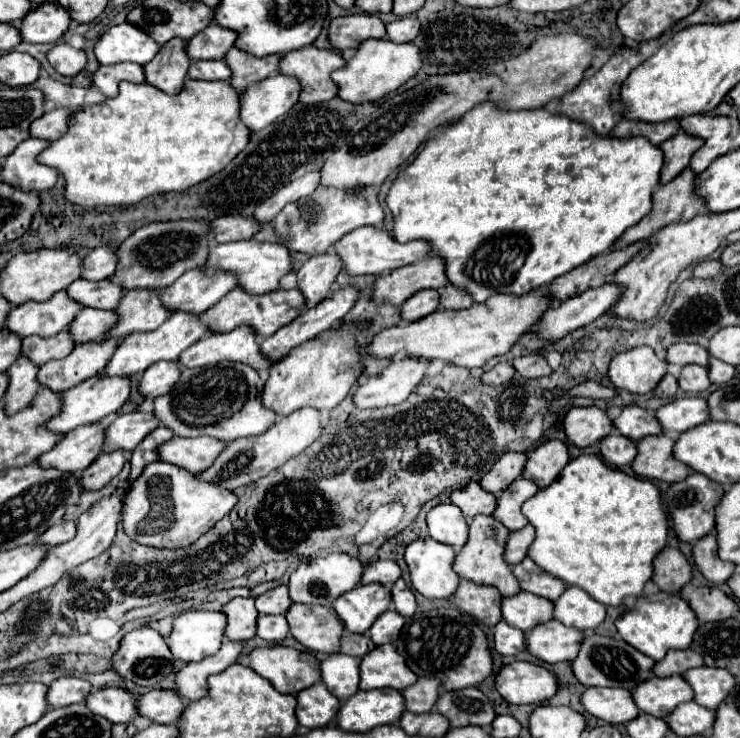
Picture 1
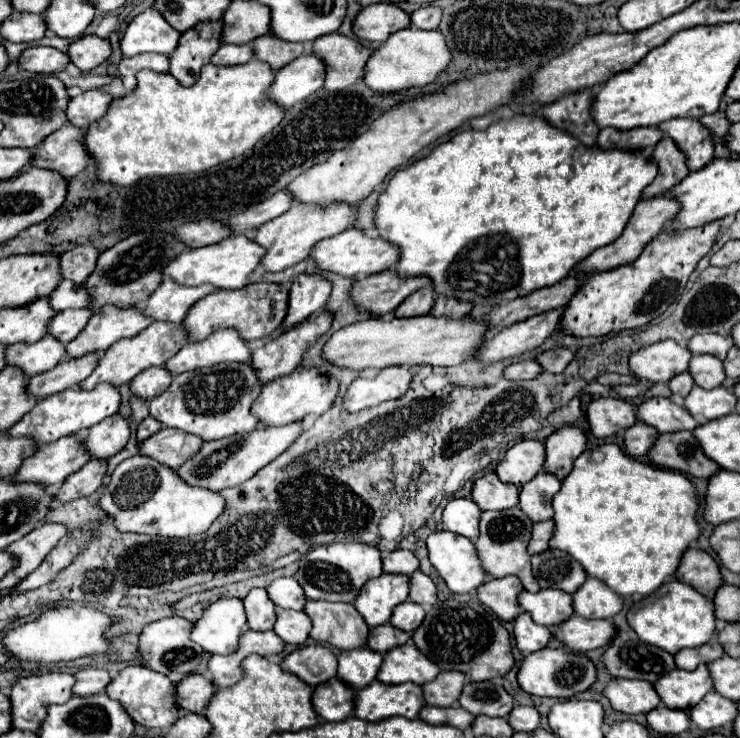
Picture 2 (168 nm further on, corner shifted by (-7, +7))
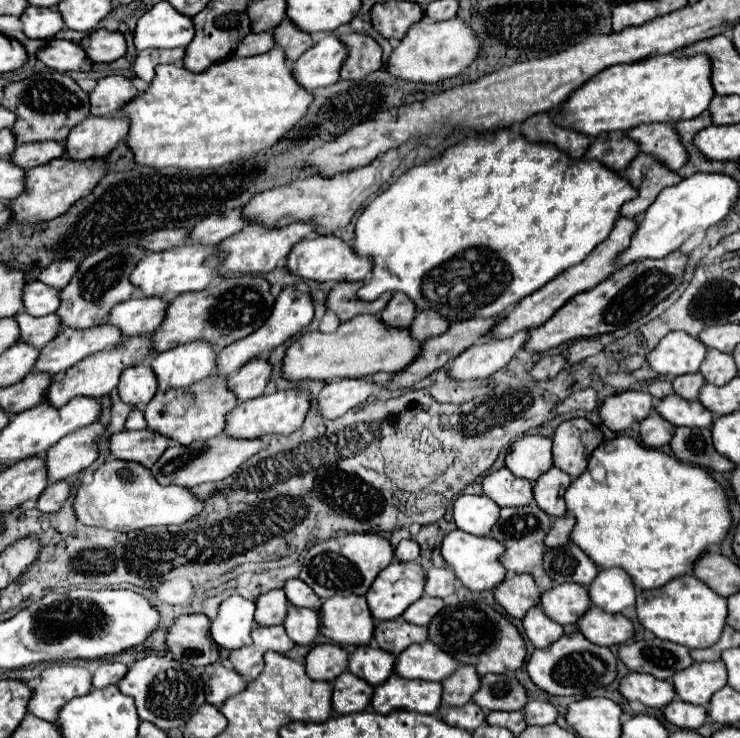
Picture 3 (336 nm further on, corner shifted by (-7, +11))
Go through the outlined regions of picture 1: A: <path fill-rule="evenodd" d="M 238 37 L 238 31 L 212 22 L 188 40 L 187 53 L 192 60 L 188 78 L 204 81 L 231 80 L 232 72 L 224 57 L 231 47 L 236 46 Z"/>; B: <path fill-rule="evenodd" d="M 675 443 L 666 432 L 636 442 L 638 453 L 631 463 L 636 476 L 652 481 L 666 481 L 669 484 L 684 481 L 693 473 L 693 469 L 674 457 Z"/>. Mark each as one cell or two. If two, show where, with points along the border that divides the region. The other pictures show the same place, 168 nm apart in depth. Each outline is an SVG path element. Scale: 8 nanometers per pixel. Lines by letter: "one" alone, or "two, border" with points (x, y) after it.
A: two, border (223, 59), (196, 59), (192, 61)
B: one

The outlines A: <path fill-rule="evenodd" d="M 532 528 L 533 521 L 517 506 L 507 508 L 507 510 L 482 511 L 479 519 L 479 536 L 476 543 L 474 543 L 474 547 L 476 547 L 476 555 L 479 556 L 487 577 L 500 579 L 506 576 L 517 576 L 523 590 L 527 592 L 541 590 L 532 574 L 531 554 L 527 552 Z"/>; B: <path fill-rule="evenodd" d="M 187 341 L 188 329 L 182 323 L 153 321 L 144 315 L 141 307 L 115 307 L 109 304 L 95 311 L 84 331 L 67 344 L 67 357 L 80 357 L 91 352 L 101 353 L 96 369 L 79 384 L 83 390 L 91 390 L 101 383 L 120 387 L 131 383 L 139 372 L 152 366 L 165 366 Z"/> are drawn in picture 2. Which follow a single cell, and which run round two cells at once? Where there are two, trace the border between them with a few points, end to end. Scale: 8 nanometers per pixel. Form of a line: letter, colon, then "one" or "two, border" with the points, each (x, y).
A: one
B: two, border (153, 322), (131, 337), (118, 339), (101, 353)

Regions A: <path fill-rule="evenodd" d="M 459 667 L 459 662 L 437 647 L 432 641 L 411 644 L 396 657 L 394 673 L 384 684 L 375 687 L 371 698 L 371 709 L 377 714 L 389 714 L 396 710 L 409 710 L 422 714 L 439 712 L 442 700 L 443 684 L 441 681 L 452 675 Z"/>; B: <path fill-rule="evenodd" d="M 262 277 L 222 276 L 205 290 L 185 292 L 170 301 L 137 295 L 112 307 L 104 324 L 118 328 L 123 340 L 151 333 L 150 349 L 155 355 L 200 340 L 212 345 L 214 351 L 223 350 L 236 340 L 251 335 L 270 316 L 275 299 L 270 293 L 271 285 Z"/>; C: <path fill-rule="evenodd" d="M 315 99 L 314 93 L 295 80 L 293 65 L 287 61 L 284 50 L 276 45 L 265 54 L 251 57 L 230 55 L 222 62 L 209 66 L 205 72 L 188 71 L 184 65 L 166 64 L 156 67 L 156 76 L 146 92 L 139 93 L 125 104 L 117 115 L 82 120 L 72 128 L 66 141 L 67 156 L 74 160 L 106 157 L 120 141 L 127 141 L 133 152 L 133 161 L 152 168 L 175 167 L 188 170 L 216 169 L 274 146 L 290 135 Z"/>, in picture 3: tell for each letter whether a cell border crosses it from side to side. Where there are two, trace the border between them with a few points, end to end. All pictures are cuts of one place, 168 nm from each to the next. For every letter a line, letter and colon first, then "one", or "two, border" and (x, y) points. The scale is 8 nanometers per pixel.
A: two, border (394, 673), (406, 678), (440, 681)
B: two, border (167, 301), (163, 320), (151, 333)
C: two, border (117, 114), (128, 119), (128, 131), (125, 139)

